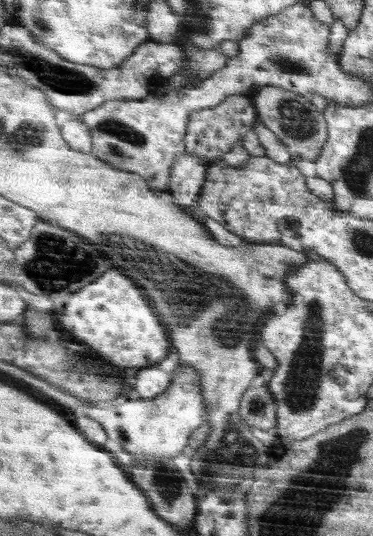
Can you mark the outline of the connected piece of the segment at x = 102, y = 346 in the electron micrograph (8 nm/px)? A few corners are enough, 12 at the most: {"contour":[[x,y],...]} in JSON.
{"contour":[[120,268],[68,295],[65,334],[116,366],[147,368],[172,342]]}

